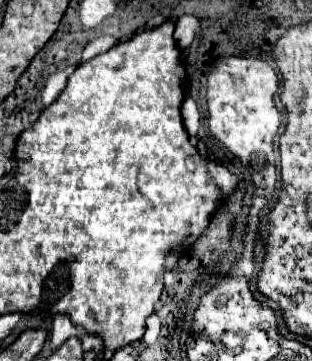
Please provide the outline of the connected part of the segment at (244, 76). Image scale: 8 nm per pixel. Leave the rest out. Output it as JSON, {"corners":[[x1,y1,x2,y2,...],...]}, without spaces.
{"corners":[[228,57,216,63,216,69,208,75,208,113,210,113,210,131,222,141,240,161,242,165,254,167,254,197,270,201,276,183,276,167,274,167,274,137,280,129,280,111,276,107,274,95,278,91,278,75,276,71,262,59,254,57]]}

